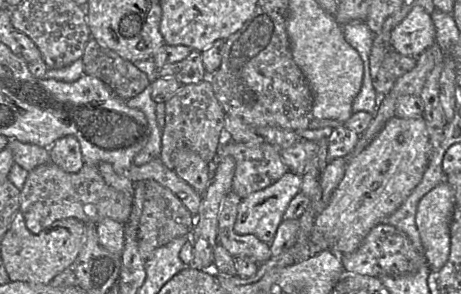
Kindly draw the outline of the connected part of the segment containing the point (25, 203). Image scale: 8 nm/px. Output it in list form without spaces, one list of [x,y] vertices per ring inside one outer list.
[[[50,162],[29,171],[21,189],[20,211],[26,227],[33,234],[38,234],[55,221],[64,218],[77,218],[84,223],[98,224],[105,218],[126,223],[132,212],[133,196],[124,195],[107,185],[99,172],[98,166],[84,164],[77,173],[64,171]]]

